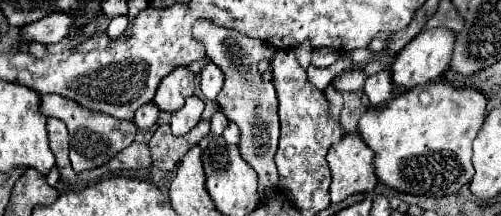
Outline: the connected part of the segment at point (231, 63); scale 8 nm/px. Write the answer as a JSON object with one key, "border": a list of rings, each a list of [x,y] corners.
{"border":[[[195,20],[193,36],[197,36],[197,40],[205,46],[207,56],[213,60],[213,64],[223,68],[225,86],[217,96],[217,104],[225,112],[225,116],[239,126],[241,130],[239,148],[243,152],[243,158],[259,174],[259,192],[261,198],[267,200],[271,198],[269,194],[273,194],[279,184],[279,174],[275,166],[275,152],[279,142],[279,116],[277,116],[279,106],[277,106],[277,92],[271,82],[261,80],[257,62],[271,60],[275,48],[271,48],[271,44],[263,44],[263,40],[253,40],[233,30],[221,28],[211,20]]]}

